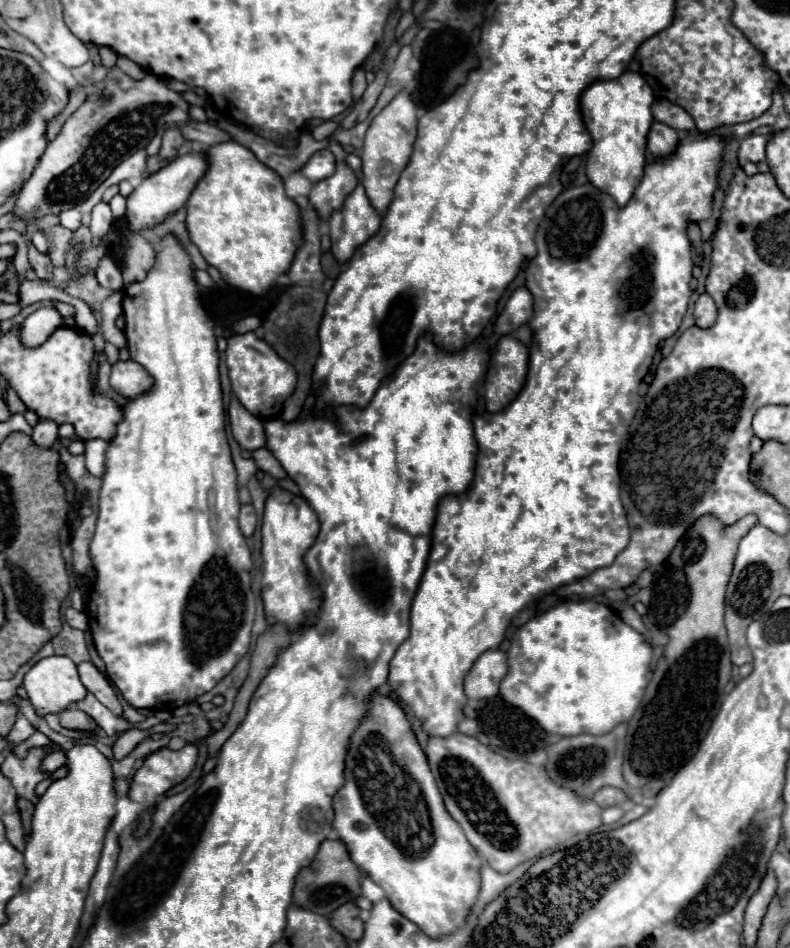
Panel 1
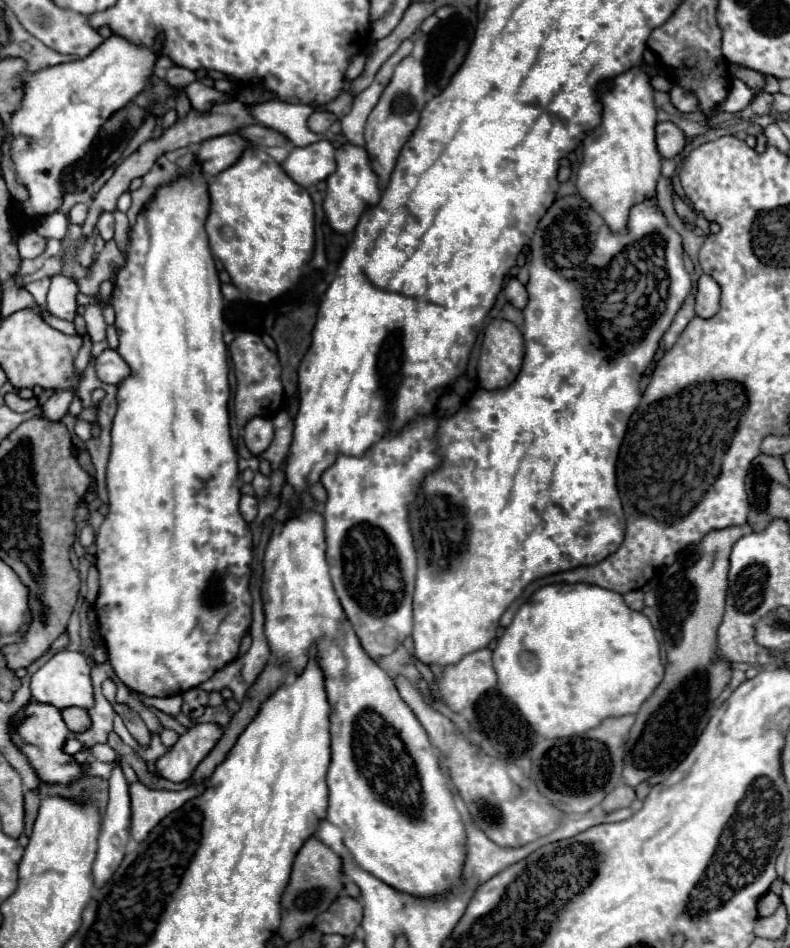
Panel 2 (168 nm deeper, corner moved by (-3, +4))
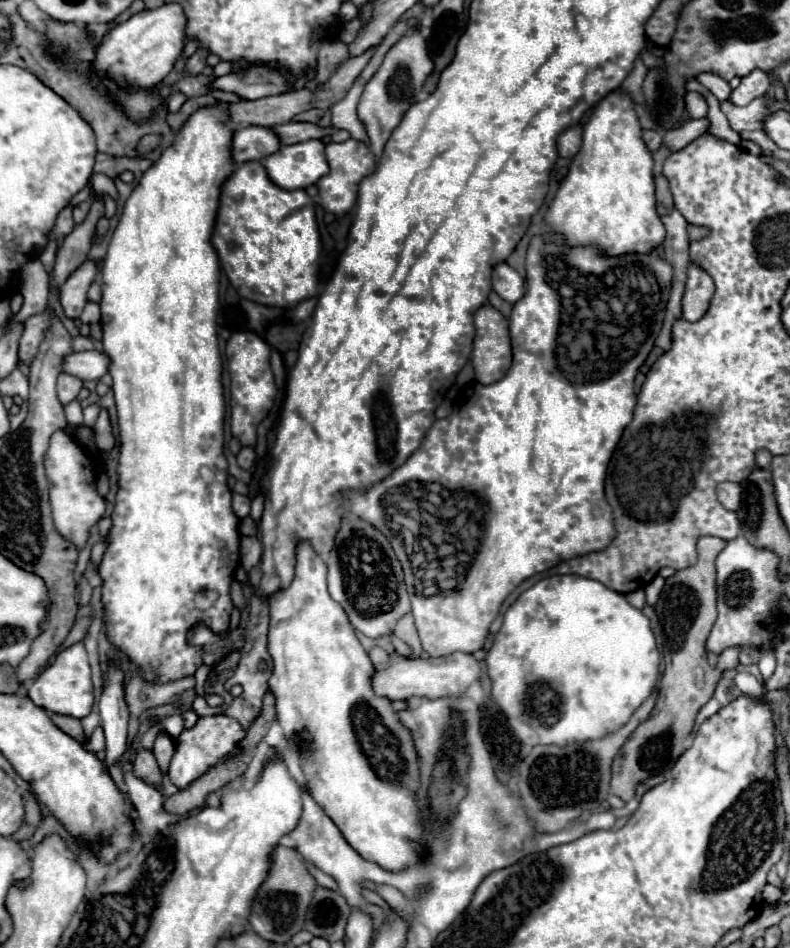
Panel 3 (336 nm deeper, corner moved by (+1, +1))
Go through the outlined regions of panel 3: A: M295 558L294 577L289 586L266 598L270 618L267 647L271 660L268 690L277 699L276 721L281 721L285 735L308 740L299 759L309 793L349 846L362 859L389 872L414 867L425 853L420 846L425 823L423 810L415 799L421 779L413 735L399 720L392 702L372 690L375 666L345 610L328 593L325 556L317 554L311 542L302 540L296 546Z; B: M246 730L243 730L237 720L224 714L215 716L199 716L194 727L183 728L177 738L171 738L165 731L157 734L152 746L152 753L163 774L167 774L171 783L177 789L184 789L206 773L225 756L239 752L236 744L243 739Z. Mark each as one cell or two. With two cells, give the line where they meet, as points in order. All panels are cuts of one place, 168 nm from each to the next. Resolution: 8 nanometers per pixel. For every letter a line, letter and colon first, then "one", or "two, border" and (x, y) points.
A: one
B: two, border (174, 738), (174, 750), (166, 772)

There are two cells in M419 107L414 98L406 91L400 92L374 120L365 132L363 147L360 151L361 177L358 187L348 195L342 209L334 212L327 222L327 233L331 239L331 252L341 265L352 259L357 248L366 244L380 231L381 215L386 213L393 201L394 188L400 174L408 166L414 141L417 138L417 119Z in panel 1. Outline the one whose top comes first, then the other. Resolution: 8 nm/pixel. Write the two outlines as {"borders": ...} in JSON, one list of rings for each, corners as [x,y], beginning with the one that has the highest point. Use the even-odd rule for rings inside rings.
{"borders":[[[[406,91],[400,92],[374,120],[365,132],[363,147],[360,151],[361,177],[370,204],[383,215],[393,201],[394,188],[400,179],[400,174],[408,166],[414,141],[417,138],[417,119],[419,107],[414,98]]],[[[362,183],[348,195],[342,209],[334,212],[327,222],[331,239],[331,252],[341,265],[352,259],[357,248],[366,244],[380,231],[381,215],[377,213]]]]}

